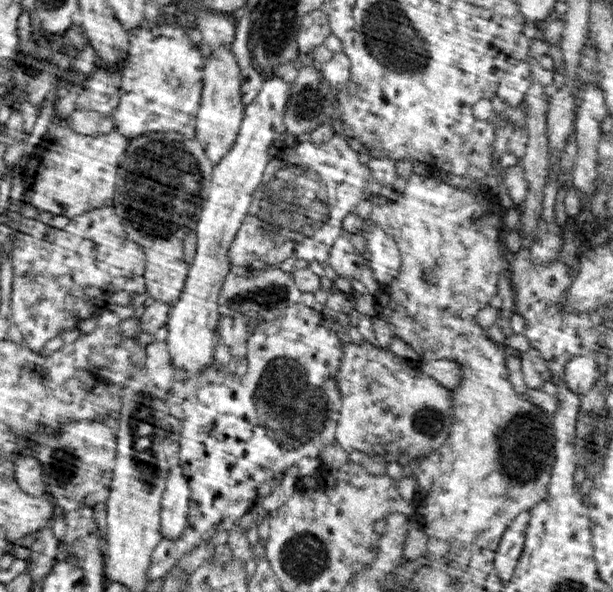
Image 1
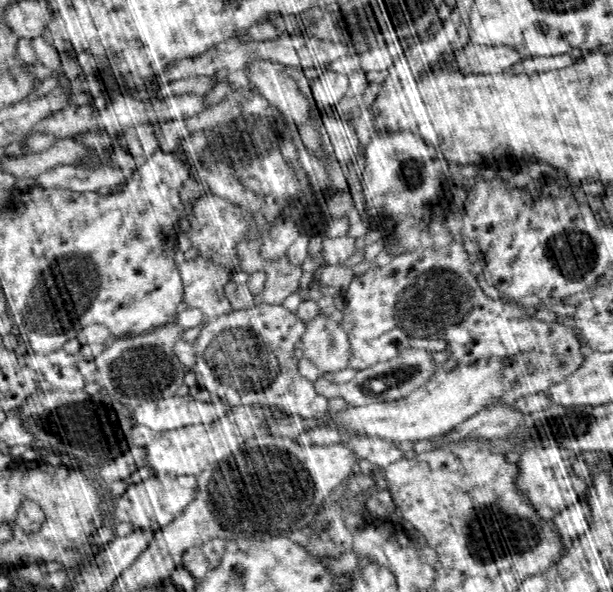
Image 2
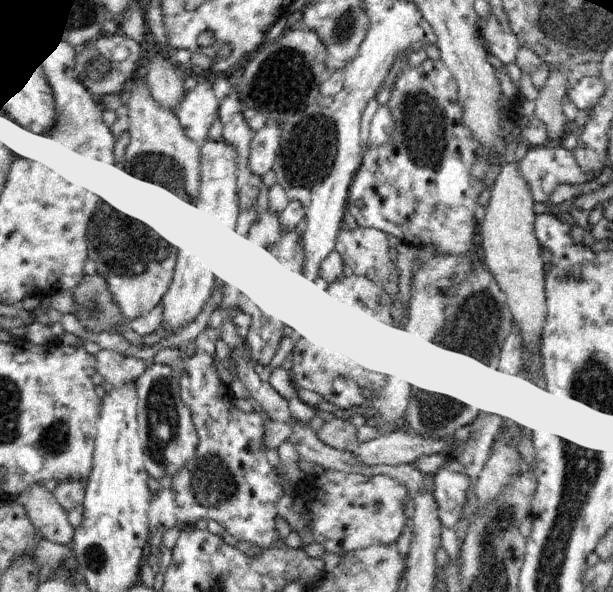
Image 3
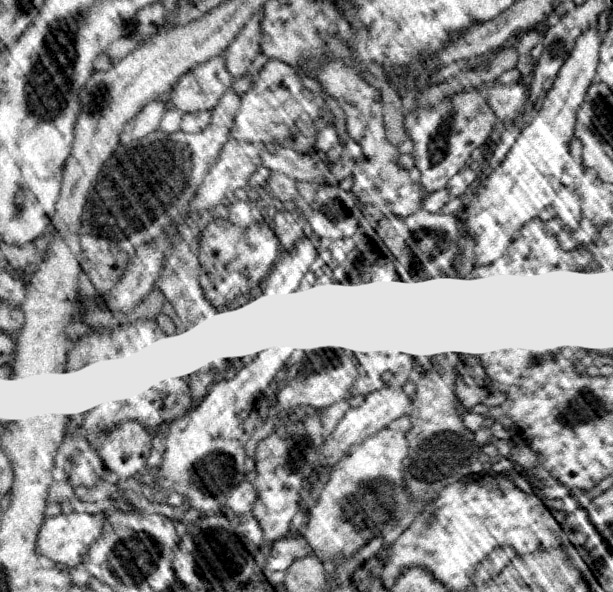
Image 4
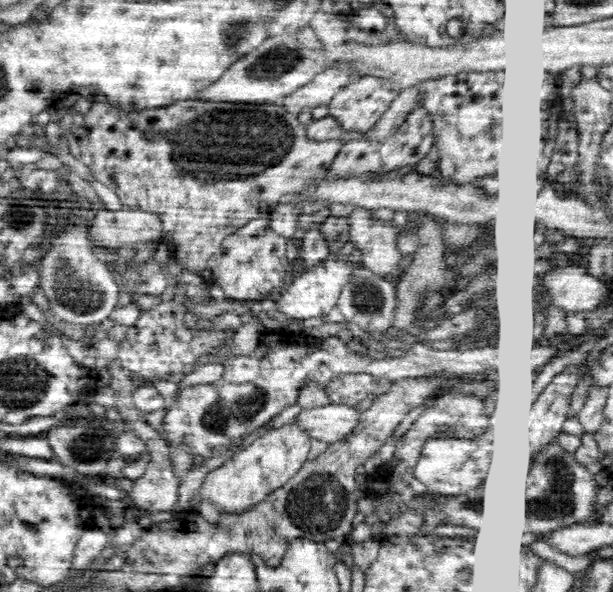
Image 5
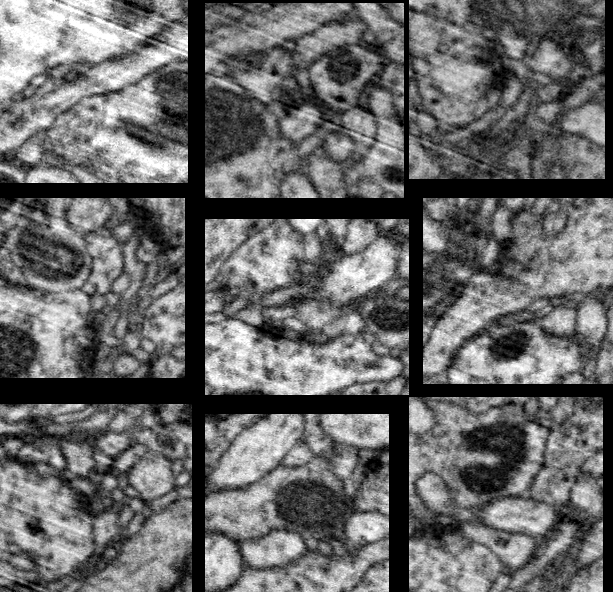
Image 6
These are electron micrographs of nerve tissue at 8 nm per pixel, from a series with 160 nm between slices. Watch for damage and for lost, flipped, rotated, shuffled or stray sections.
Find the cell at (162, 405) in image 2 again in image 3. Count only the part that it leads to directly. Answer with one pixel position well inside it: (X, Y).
(263, 144)

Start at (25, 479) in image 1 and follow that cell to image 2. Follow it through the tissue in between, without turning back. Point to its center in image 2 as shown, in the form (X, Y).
(575, 520)

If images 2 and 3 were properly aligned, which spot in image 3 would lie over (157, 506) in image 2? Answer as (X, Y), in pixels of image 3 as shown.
(186, 101)

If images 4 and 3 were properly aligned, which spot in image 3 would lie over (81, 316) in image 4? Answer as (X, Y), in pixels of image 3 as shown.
(467, 204)

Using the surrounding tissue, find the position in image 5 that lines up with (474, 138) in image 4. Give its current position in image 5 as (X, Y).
(561, 315)

